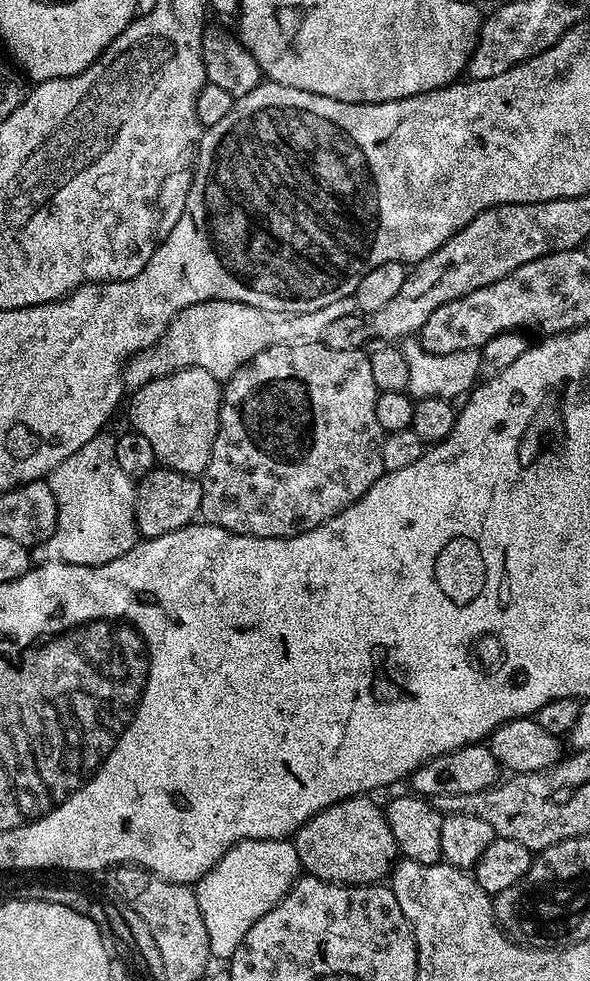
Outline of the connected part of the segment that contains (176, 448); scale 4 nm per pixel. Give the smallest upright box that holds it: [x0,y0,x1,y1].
[127,368,221,477]

